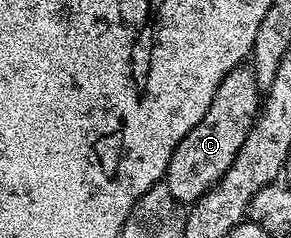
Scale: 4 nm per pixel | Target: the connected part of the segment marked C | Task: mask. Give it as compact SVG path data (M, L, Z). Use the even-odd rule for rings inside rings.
M247 65L234 67L221 85L217 85L217 93L213 93L205 117L181 137L177 149L173 149L173 157L169 157L165 182L178 203L195 203L216 181L225 177L229 165L233 165L237 153L241 153L241 145L245 145L245 137L249 137L249 129L254 127L260 108L261 89L254 70Z

